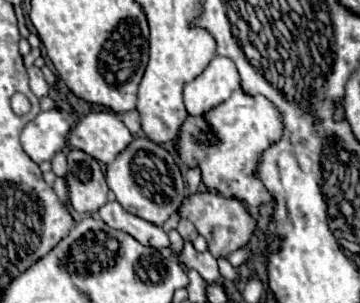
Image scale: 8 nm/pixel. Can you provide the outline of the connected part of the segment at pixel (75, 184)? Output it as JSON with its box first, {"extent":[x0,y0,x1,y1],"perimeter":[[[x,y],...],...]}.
{"extent":[68,151,108,213],"perimeter":[[[68,151],[68,197],[70,205],[82,213],[98,213],[108,201],[108,185],[98,161],[84,151]]]}

